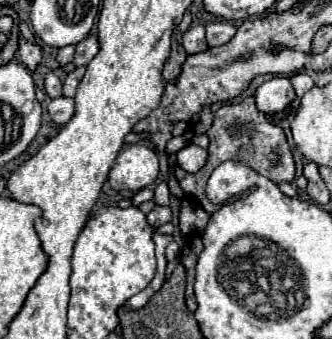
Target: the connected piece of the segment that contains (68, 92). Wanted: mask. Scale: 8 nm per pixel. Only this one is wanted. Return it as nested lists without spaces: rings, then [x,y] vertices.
[[[80,66],[80,68],[76,68],[74,72],[70,72],[70,74],[66,76],[66,80],[64,80],[64,96],[66,96],[66,98],[74,98],[76,88],[78,88],[82,76],[84,76],[84,70],[86,70],[86,68]]]

